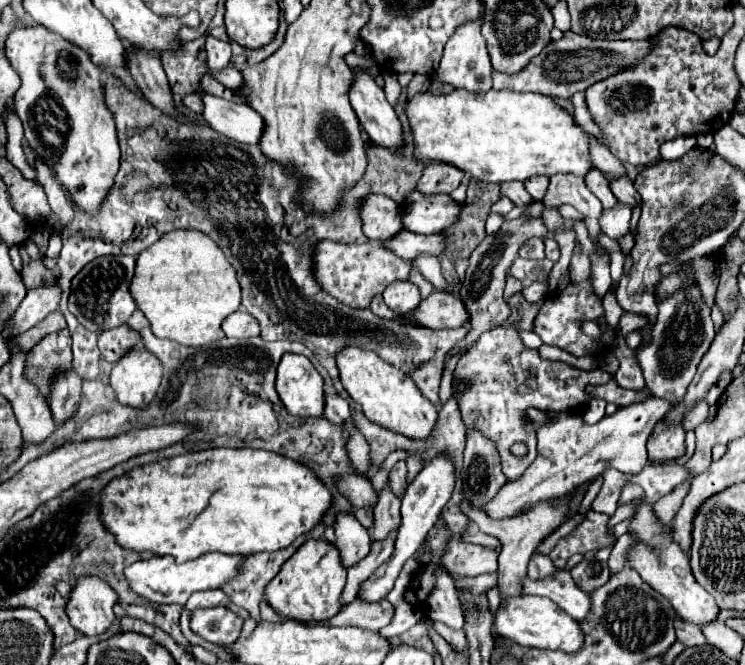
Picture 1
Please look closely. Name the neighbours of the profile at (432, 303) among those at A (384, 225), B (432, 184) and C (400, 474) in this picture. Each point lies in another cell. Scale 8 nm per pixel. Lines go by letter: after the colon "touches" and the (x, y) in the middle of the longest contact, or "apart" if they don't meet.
A: apart
B: apart
C: apart

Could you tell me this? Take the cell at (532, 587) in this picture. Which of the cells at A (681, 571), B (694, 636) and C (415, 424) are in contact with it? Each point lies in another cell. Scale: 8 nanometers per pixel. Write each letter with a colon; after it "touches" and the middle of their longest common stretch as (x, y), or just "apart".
A: apart
B: apart
C: apart

